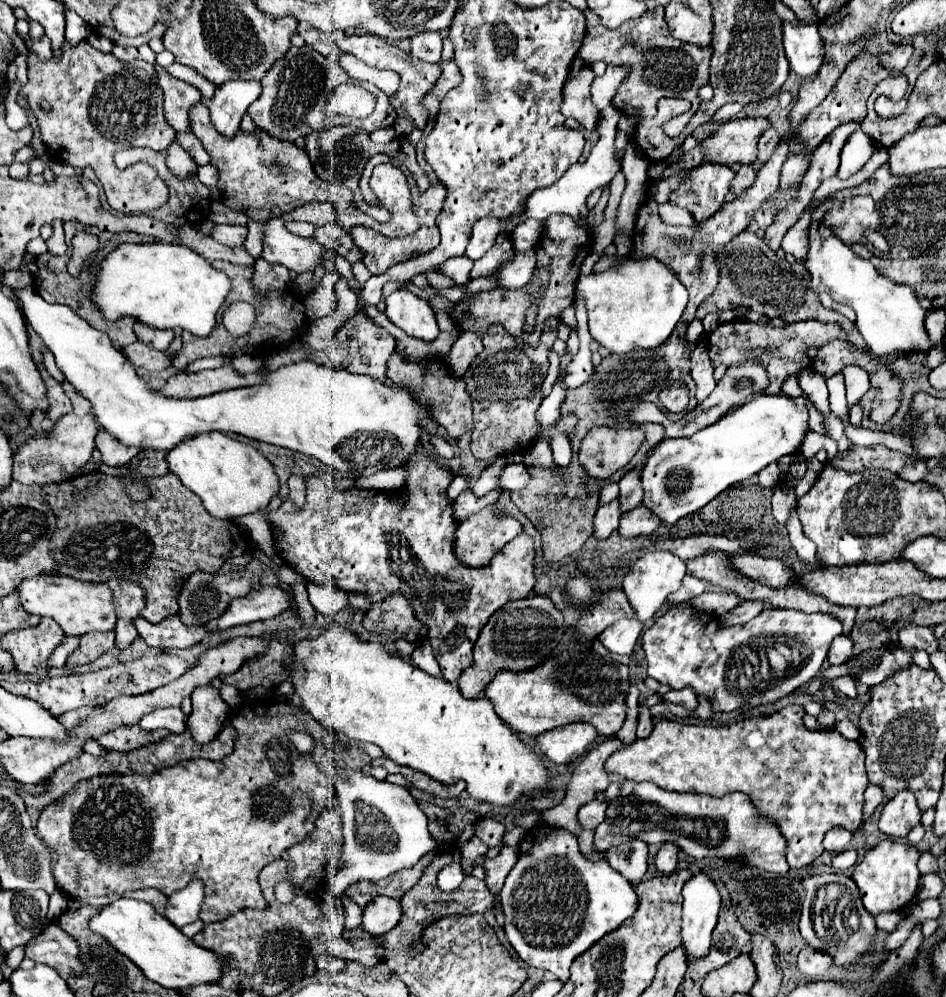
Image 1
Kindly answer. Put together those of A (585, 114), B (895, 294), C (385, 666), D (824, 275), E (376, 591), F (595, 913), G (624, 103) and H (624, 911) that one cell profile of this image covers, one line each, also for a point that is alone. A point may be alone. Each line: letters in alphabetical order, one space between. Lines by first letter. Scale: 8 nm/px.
A
B D
C
E
F H
G

